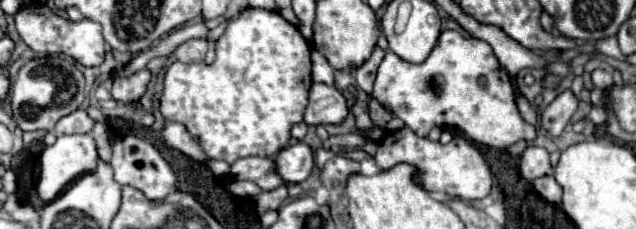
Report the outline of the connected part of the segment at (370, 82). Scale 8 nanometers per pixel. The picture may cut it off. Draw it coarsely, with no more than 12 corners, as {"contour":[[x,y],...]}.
{"contour":[[376,47],[372,57],[354,71],[356,83],[370,95],[384,51]]}

